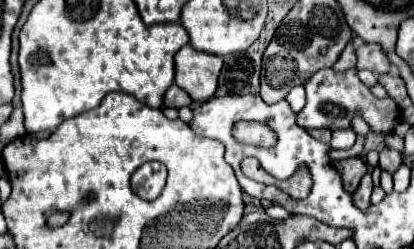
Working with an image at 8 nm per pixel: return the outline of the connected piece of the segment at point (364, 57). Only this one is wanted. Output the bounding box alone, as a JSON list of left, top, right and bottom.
[356,44,390,76]

